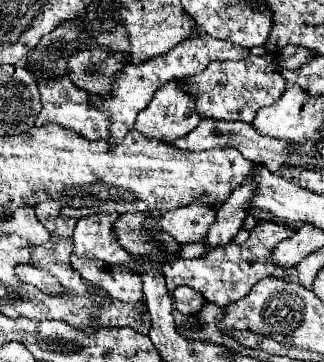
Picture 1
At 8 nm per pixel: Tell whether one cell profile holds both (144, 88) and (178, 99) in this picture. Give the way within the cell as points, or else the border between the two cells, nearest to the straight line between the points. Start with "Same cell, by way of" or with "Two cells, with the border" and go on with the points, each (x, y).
Two cells, with the border (134, 130), (137, 115), (144, 111), (145, 107), (149, 106), (154, 94), (169, 81), (176, 80)

